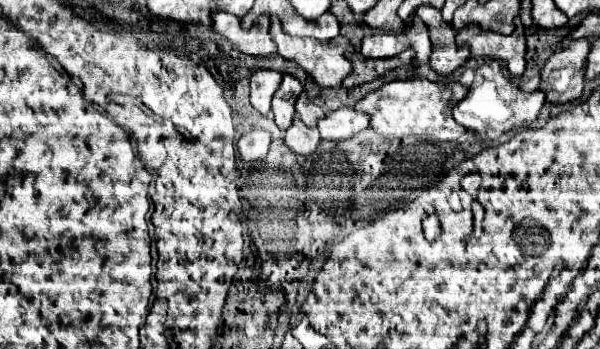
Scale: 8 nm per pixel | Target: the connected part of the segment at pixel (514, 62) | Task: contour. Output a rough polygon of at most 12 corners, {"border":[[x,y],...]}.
{"border":[[464,27],[456,39],[472,57],[502,59],[512,75],[524,73],[526,35]]}

